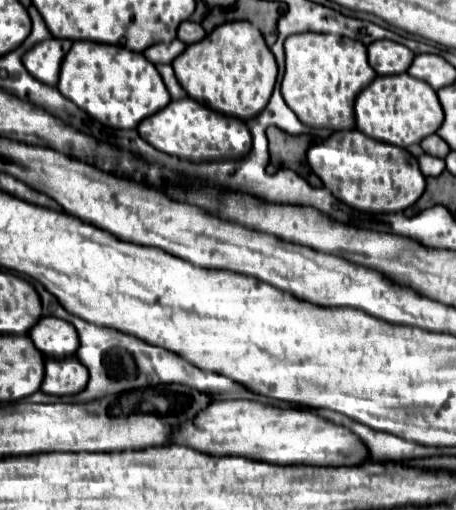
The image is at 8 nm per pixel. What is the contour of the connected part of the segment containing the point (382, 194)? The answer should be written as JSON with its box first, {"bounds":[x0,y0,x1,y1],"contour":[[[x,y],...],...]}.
{"bounds":[307,130,425,212],"contour":[[[359,130],[333,132],[327,140],[309,148],[307,162],[311,171],[323,180],[325,188],[329,188],[337,200],[361,212],[401,212],[413,206],[425,190],[425,176],[419,172],[415,156],[411,156],[405,148],[377,142]]]}

